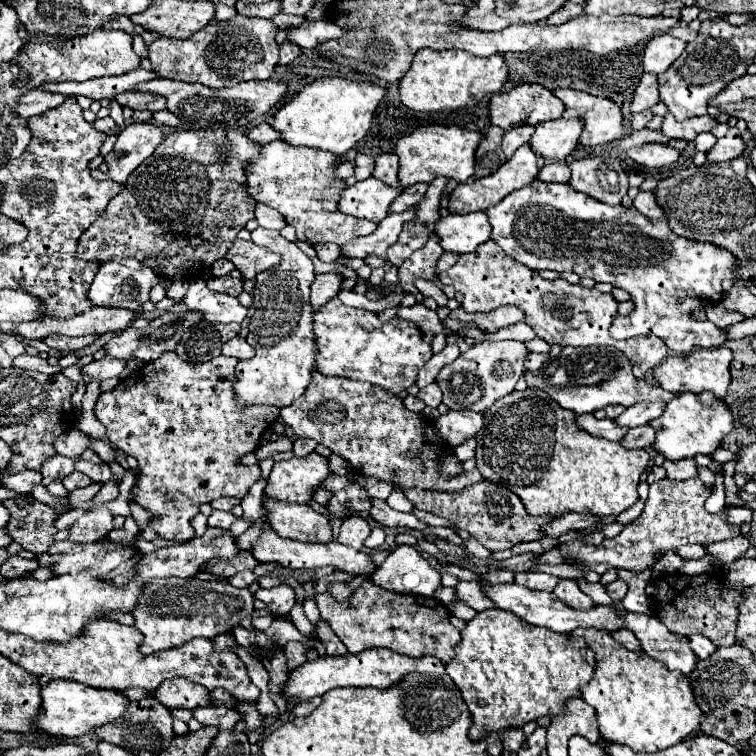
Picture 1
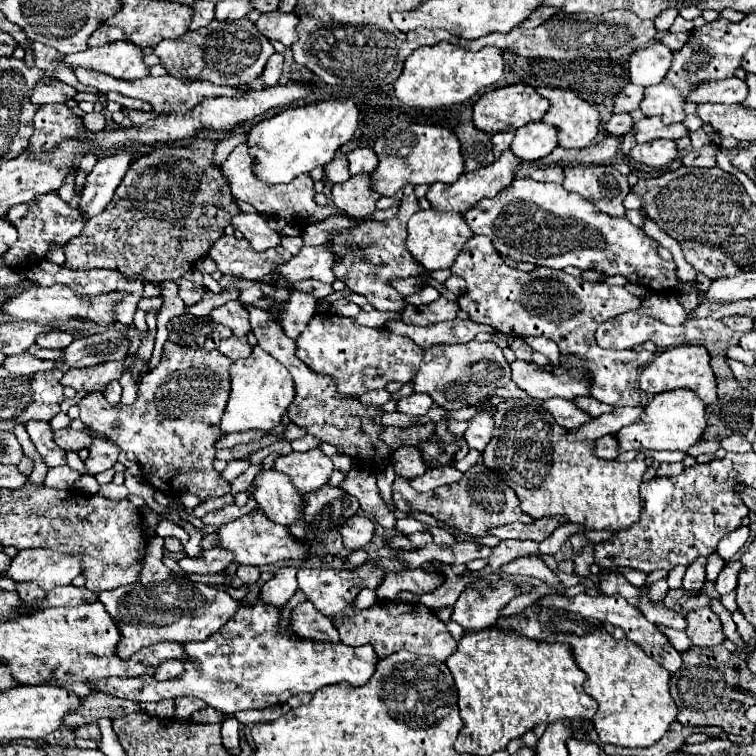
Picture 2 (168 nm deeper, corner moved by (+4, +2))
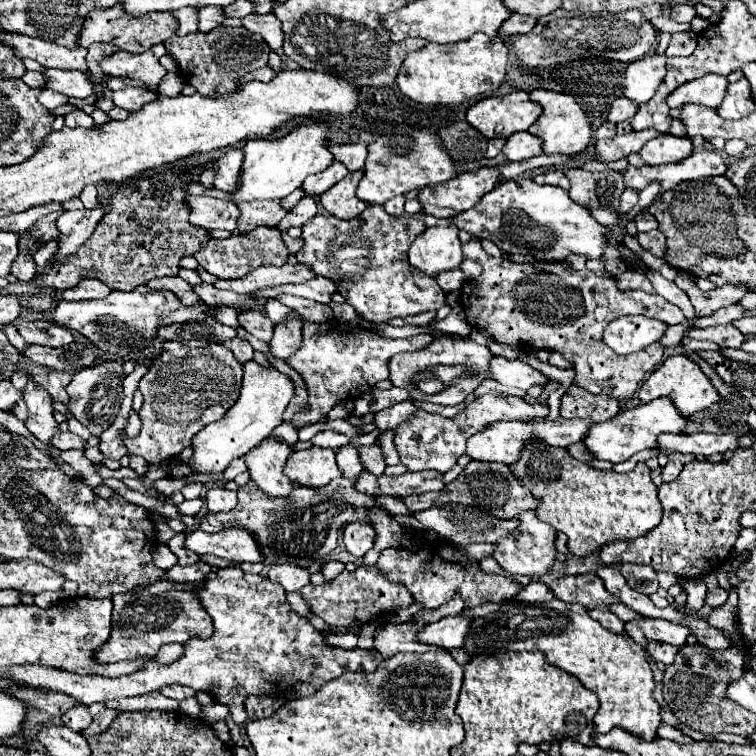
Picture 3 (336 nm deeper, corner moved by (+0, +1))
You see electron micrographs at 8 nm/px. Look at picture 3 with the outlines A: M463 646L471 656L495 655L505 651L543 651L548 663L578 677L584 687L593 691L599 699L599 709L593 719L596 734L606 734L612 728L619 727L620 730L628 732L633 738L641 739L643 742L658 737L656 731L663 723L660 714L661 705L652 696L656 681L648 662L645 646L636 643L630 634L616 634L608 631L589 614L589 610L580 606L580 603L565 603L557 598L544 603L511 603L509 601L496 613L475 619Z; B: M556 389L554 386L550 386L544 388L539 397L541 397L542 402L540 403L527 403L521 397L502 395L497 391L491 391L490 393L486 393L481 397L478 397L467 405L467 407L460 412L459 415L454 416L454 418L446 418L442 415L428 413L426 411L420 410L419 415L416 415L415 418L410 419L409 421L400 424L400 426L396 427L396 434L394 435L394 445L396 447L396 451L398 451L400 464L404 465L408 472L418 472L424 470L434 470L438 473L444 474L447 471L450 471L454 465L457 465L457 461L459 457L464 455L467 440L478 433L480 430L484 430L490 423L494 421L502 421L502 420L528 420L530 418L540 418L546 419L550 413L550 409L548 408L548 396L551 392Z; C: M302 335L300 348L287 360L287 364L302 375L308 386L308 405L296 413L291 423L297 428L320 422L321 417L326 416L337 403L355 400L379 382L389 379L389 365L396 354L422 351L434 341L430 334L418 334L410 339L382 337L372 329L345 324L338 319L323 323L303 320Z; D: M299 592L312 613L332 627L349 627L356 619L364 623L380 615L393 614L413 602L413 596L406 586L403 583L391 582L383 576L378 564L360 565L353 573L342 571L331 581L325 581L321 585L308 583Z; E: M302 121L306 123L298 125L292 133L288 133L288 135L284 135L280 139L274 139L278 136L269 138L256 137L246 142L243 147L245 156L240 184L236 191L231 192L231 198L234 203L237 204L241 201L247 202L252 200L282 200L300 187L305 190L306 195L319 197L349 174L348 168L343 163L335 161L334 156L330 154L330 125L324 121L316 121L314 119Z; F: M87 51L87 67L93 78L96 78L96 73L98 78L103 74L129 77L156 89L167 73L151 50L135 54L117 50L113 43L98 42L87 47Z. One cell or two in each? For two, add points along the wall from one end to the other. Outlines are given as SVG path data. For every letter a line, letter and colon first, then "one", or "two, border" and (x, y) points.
A: one
B: one
C: one
D: one
E: two, border (334, 162), (324, 170), (311, 173), (301, 183), (301, 186)
F: two, border (117, 50), (106, 55), (98, 63), (98, 67), (103, 73)

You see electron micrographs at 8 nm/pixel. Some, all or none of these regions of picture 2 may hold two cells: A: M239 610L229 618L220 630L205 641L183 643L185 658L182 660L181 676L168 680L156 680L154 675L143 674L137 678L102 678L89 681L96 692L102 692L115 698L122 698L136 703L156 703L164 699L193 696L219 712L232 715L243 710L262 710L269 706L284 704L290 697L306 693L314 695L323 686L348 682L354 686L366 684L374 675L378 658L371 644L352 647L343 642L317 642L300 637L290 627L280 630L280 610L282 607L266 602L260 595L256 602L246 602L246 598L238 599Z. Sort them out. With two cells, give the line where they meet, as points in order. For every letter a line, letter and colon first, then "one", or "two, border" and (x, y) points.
A: one

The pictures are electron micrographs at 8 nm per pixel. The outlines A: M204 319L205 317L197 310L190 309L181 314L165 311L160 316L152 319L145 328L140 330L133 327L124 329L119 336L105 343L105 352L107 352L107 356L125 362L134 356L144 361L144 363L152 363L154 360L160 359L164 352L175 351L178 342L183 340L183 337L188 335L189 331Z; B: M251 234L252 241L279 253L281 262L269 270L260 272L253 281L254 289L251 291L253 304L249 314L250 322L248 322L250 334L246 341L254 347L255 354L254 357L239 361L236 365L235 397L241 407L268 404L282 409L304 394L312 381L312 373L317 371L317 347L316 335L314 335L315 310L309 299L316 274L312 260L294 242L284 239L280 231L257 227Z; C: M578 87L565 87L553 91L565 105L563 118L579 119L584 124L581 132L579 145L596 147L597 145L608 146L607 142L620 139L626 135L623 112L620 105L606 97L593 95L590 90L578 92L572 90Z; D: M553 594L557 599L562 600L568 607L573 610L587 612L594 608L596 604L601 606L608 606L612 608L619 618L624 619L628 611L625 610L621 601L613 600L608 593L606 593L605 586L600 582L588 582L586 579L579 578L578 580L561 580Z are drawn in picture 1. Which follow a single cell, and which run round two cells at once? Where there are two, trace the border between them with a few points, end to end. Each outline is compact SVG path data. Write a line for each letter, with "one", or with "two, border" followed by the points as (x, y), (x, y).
A: one
B: one
C: one
D: two, border (577, 580), (578, 586), (596, 603)

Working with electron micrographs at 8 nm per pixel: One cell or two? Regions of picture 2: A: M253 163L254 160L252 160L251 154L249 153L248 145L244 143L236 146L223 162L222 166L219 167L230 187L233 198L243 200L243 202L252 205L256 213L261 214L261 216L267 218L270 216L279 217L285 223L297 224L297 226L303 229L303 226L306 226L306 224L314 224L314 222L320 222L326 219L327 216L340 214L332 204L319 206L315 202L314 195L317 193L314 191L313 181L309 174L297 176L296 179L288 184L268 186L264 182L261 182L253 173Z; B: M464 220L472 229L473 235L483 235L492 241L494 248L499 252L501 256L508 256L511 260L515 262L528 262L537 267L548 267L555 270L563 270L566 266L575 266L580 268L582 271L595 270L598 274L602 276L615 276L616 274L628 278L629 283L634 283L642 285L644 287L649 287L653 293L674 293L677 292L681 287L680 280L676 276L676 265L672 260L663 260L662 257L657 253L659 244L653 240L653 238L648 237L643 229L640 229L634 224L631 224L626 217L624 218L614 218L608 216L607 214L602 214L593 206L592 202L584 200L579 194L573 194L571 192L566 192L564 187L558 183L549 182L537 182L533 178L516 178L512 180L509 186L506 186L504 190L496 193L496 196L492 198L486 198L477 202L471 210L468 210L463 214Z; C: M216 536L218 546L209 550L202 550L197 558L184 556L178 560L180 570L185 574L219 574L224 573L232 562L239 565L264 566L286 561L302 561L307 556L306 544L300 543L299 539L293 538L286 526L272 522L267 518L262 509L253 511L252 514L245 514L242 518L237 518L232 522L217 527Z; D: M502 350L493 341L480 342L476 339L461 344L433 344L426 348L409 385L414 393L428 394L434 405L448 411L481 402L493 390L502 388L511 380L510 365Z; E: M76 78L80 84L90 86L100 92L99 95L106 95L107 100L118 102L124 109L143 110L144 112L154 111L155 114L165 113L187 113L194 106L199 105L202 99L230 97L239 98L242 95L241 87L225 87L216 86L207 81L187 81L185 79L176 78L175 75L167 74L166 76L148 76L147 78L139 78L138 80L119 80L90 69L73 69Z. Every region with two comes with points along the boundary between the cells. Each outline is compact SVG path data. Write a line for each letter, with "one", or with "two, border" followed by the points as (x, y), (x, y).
A: one
B: one
C: two, border (217, 547), (227, 549), (233, 555), (234, 561)
D: one
E: two, border (106, 94), (111, 90), (129, 97), (142, 99), (147, 101), (153, 110)

